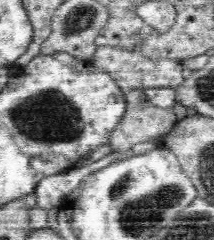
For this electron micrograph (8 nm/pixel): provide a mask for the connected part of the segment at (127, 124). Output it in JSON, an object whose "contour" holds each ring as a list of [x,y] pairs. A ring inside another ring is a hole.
{"contour":[[[134,89],[130,93],[124,93],[126,113],[108,140],[114,155],[130,151],[136,143],[167,134],[176,122],[172,109],[155,109],[155,105],[145,98],[143,91],[144,89]]]}

